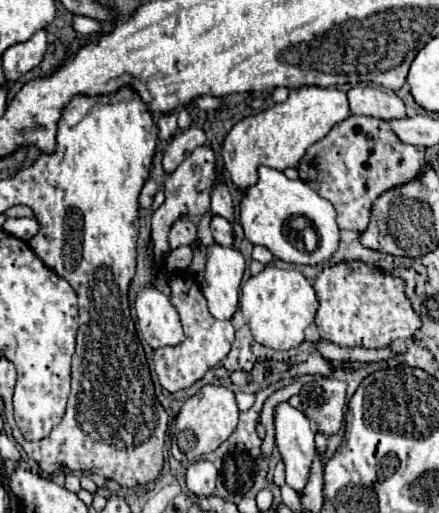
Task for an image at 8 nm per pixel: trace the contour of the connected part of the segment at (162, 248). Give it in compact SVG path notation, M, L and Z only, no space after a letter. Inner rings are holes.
M198 147L198 149L194 149L194 153L190 153L190 157L186 157L186 161L182 161L182 165L178 165L178 169L166 179L166 183L164 183L166 201L152 215L154 253L156 253L156 257L162 263L170 255L170 247L168 247L170 225L178 217L184 217L184 215L196 217L196 215L202 215L202 213L210 211L210 193L212 193L214 181L216 181L216 157L214 157L214 153L212 153L210 147Z

